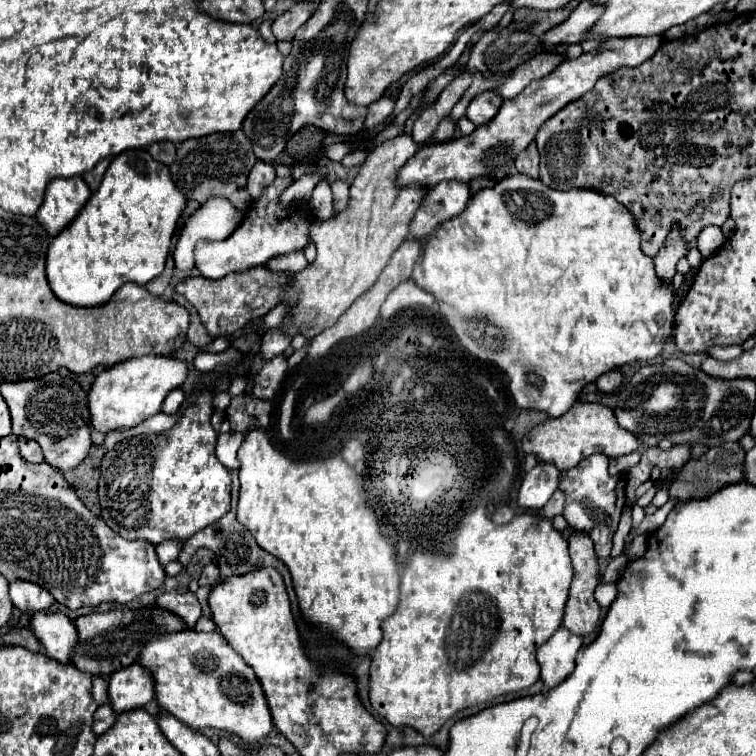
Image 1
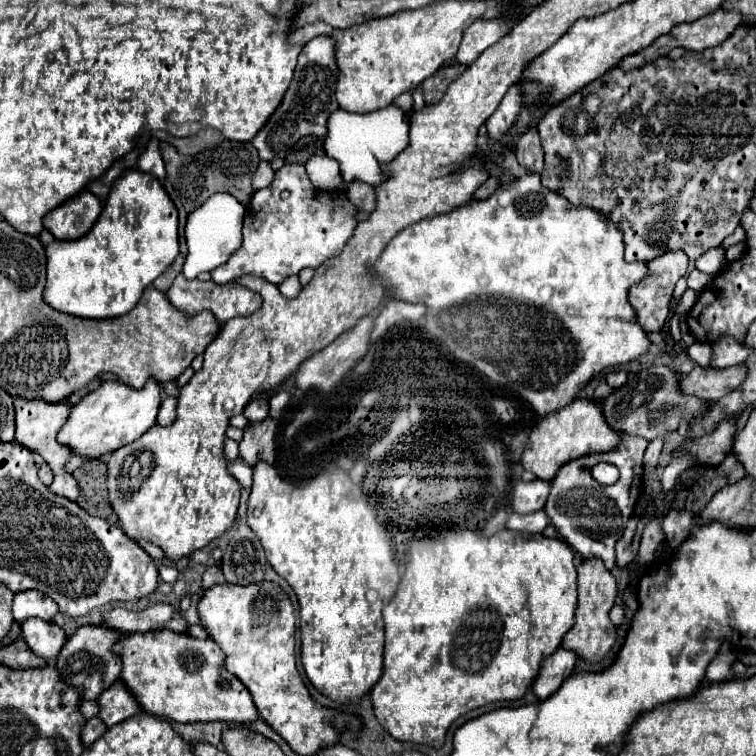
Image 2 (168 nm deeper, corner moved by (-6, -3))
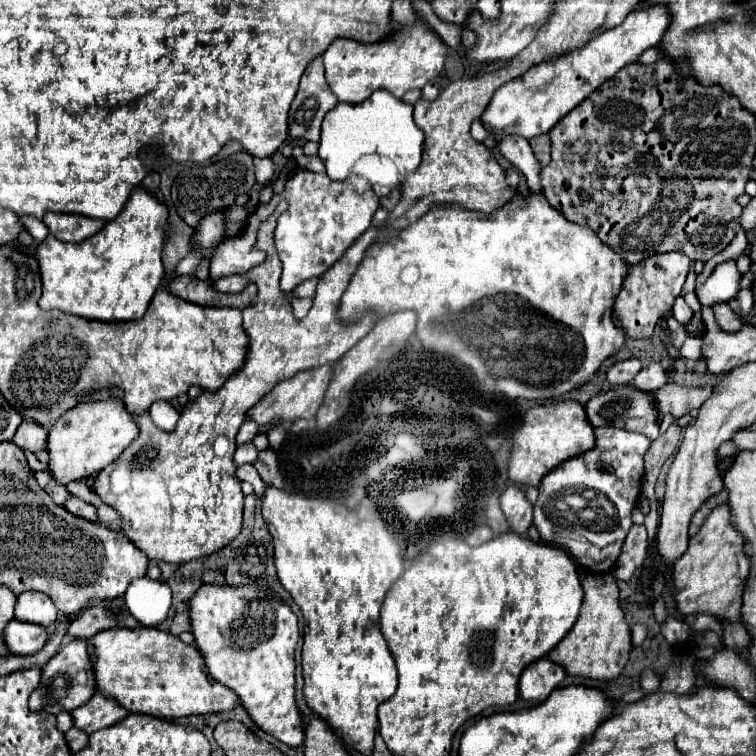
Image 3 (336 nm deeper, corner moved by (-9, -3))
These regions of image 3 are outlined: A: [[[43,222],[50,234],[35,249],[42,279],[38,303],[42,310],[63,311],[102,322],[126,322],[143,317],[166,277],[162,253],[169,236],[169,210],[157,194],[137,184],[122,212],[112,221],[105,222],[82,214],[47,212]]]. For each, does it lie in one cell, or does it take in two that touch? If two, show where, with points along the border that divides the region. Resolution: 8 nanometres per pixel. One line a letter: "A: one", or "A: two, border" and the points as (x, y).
A: two, border (105, 222), (91, 236), (79, 242), (64, 242), (50, 234)

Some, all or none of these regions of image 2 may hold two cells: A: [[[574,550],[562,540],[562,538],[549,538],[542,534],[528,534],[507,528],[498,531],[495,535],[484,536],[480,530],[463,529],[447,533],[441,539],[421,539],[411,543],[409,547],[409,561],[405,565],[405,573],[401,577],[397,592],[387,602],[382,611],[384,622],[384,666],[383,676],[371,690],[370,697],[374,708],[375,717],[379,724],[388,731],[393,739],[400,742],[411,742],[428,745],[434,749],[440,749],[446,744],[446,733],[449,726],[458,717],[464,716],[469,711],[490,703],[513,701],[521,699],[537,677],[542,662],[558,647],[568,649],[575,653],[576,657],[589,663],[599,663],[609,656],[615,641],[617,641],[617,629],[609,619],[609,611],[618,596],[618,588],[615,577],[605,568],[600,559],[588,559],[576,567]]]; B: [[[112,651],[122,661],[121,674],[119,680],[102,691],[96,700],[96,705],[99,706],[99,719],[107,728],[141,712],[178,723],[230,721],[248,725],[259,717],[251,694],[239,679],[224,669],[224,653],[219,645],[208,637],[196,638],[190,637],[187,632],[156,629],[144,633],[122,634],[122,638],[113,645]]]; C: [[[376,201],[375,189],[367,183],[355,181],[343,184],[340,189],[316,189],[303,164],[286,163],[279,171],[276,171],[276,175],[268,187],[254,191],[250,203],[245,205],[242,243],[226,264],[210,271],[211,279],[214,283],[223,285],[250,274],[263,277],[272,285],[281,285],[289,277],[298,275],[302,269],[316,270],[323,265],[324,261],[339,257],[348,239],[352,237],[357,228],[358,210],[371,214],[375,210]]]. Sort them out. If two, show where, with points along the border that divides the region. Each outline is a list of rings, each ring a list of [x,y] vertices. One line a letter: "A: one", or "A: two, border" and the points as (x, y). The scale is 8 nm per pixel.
A: two, border (576, 567), (577, 604), (575, 619), (571, 628), (562, 637), (560, 646)
B: two, border (119, 680), (131, 695), (143, 711)
C: two, border (346, 184), (346, 195), (358, 209)

